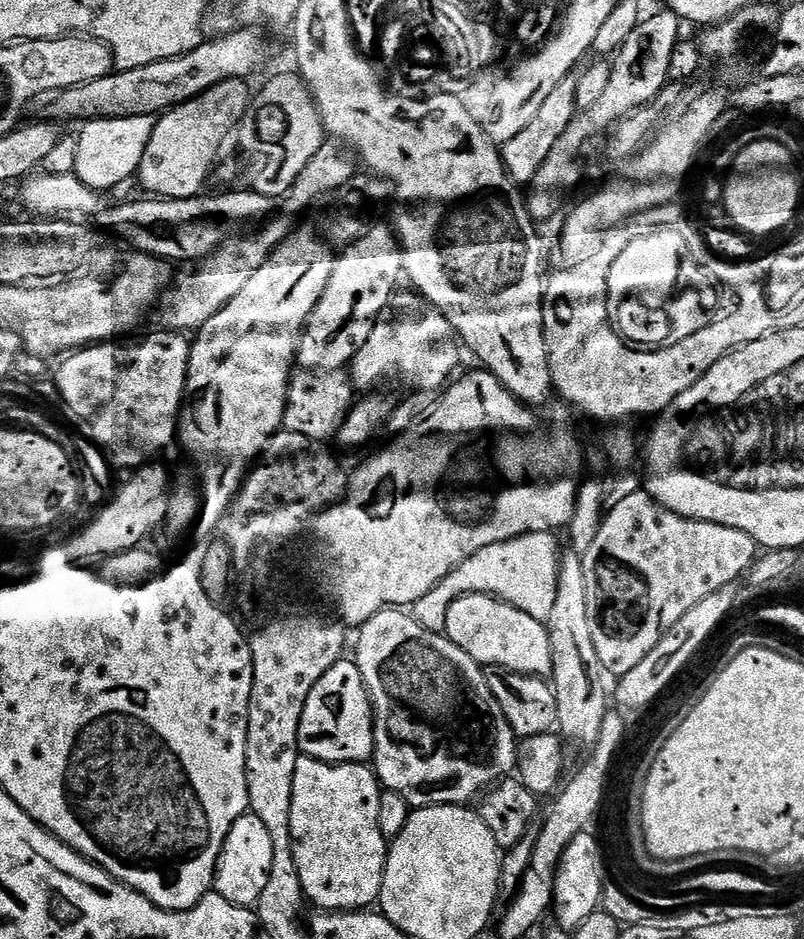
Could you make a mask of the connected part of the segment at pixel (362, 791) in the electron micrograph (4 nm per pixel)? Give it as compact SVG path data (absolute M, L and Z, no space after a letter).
M301 755L298 766L294 770L294 794L290 806L290 830L292 831L292 849L294 850L294 862L298 862L298 878L302 878L305 897L312 900L320 910L329 912L354 912L357 910L368 910L379 901L382 890L382 878L384 867L388 861L389 841L385 840L382 830L378 826L378 802L382 785L376 779L375 771L364 764L327 764L321 760L315 760L313 756Z

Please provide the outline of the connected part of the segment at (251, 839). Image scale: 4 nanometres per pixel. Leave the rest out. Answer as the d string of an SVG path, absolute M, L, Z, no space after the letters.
M251 812L244 813L231 827L217 865L217 876L213 880L213 889L217 895L226 898L231 904L240 907L253 907L260 900L263 890L270 882L273 870L274 841L270 830L262 818Z

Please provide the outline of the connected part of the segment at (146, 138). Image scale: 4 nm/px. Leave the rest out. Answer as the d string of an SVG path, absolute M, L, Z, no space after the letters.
M150 116L87 121L81 127L84 129L79 129L78 132L83 144L75 175L100 190L116 188L119 184L126 183L131 176L133 179L140 171L140 164L157 126L157 121Z

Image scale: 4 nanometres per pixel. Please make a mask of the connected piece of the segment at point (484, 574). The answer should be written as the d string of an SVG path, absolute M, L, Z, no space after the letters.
M531 532L514 540L494 546L486 546L466 562L462 562L430 594L414 605L416 621L431 632L444 632L448 607L460 596L482 592L512 604L518 610L530 614L530 618L548 622L558 594L560 559L562 548L557 537L550 532Z

